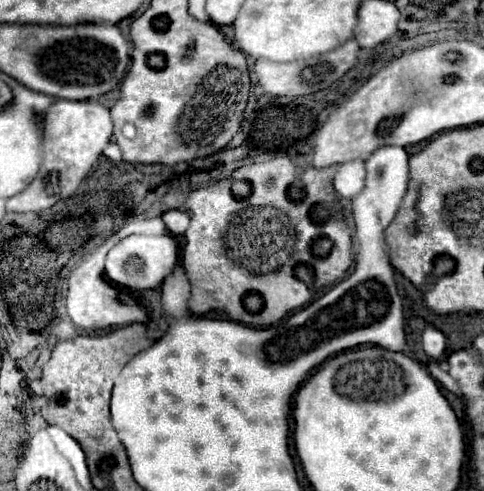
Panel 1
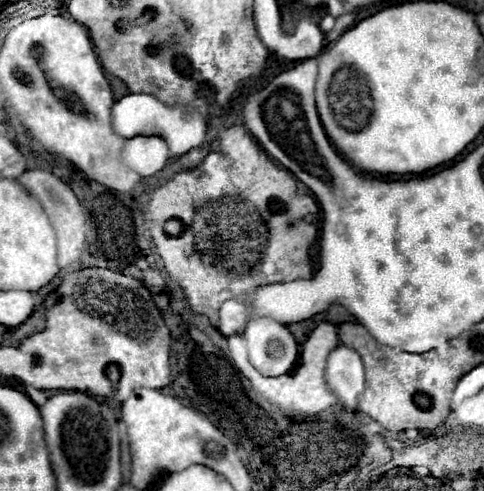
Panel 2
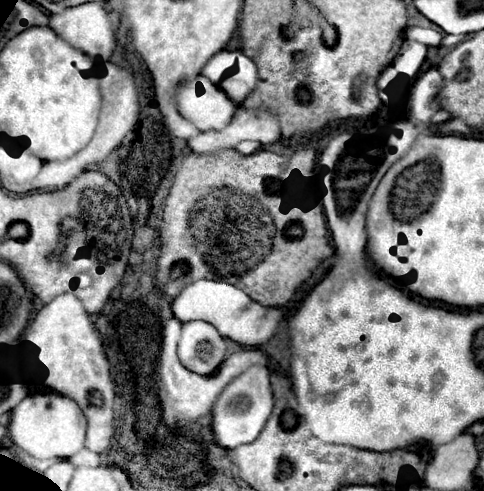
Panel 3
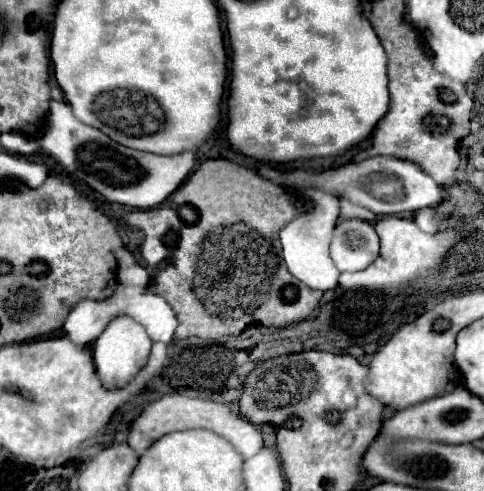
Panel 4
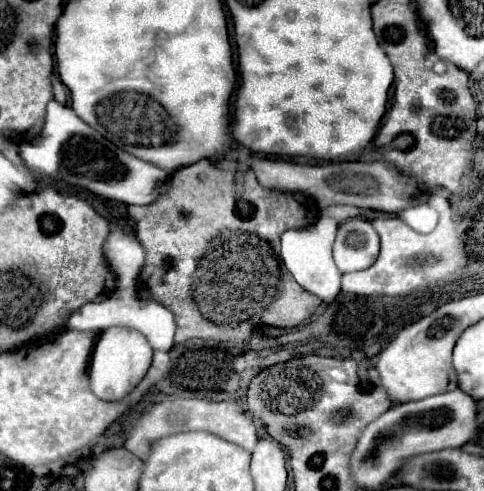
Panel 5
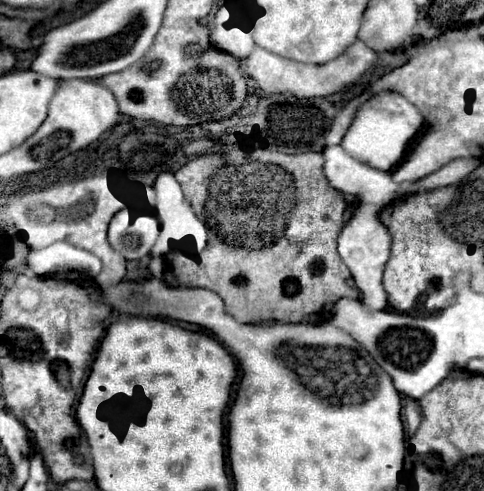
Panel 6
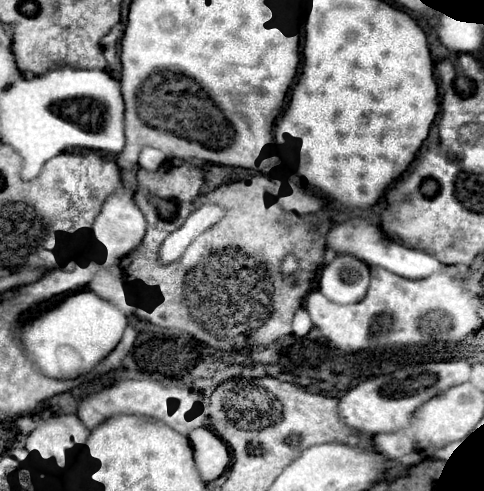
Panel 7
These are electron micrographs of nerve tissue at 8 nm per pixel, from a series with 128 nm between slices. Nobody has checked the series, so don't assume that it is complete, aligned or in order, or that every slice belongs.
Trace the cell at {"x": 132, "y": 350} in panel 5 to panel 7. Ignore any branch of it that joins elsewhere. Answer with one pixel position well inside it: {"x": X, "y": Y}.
{"x": 64, "y": 343}

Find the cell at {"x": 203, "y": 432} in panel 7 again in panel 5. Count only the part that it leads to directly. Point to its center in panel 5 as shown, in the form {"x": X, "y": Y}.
{"x": 268, "y": 467}

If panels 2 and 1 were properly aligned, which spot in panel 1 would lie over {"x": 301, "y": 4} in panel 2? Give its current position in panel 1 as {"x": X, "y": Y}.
{"x": 471, "y": 343}

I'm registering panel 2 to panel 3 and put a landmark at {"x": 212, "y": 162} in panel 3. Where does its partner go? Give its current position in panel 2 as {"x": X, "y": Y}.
{"x": 169, "y": 197}

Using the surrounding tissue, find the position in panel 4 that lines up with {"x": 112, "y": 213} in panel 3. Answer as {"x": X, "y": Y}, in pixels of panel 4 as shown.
{"x": 263, "y": 378}

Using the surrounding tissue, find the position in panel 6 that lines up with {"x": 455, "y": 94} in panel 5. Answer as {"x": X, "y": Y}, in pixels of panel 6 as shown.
{"x": 17, "y": 378}

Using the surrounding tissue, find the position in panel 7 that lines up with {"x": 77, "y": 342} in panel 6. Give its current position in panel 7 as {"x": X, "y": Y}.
{"x": 423, "y": 183}

